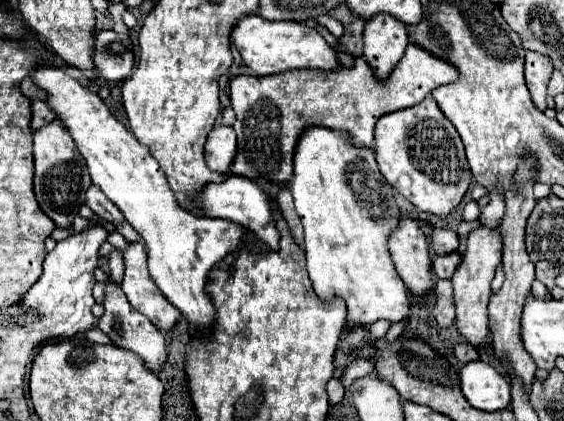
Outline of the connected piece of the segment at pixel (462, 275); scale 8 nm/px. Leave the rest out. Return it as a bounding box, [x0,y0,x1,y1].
[452,226,502,348]

